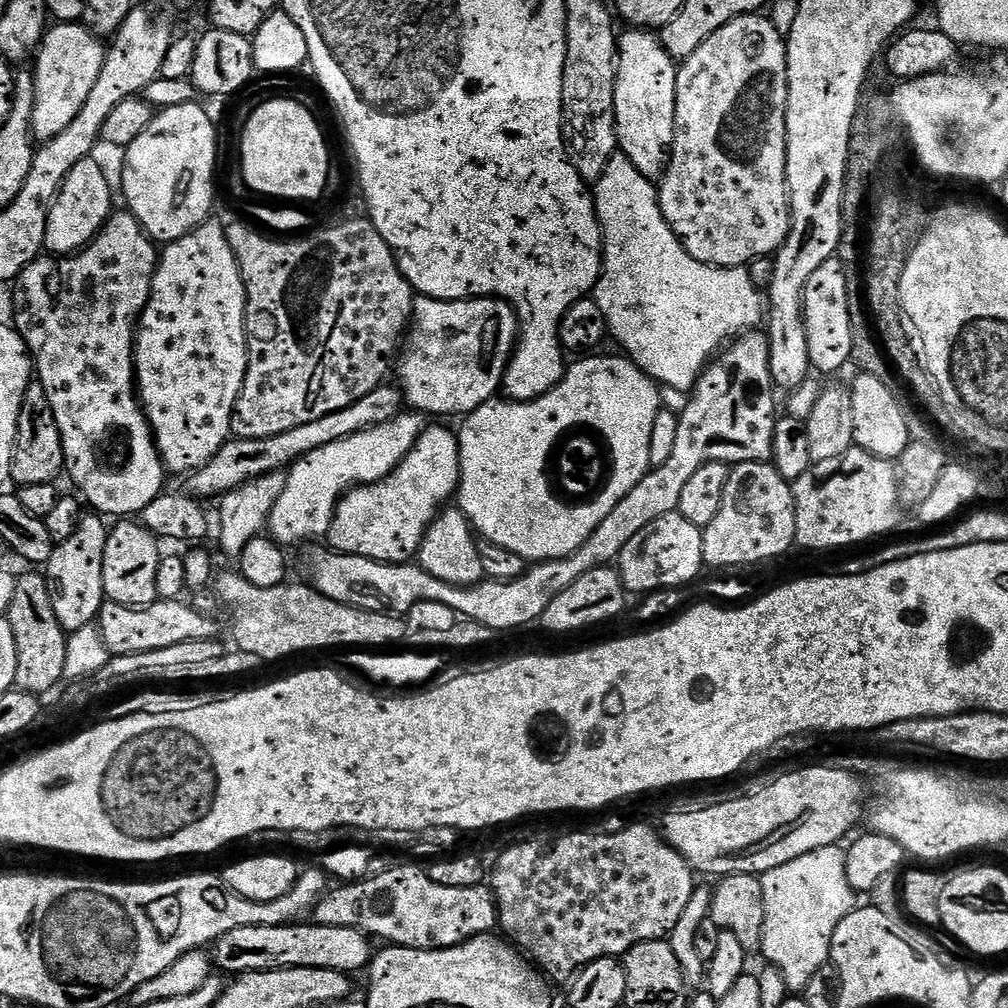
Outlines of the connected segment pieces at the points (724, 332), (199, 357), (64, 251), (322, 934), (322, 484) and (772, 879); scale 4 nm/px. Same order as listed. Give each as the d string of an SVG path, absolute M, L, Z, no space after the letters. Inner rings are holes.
M616 151L610 158L606 170L600 180L594 184L594 199L596 202L596 213L600 219L600 231L604 233L604 255L602 257L602 275L596 283L594 298L602 310L602 314L608 323L608 330L611 339L617 340L622 347L628 351L628 356L649 376L657 380L655 385L634 363L624 358L612 358L610 356L583 357L574 365L567 367L563 379L555 387L551 388L544 396L527 402L513 402L507 398L493 398L487 400L482 406L478 406L473 412L468 413L463 421L464 429L459 429L458 439L460 441L460 486L458 489L458 507L466 514L473 529L490 544L497 544L514 554L518 554L523 560L529 562L563 562L581 548L584 543L598 530L598 526L638 486L638 482L650 471L650 434L654 434L654 418L661 412L659 385L674 390L682 390L691 393L700 375L705 368L712 363L714 357L729 342L737 339L741 334L756 330L766 320L766 296L761 285L752 281L752 273L747 267L743 268L719 268L698 262L690 258L690 254L682 246L682 242L674 234L674 230L666 222L666 218L660 209L660 194L657 185L648 180L626 158L624 153Z
M210 218L190 234L163 245L152 279L152 293L136 330L136 387L152 425L160 461L169 473L191 473L222 450L232 436L232 415L248 369L246 286L230 250L227 227Z
M96 158L78 162L78 166L74 166L74 170L66 174L60 193L48 212L45 249L57 258L81 252L103 230L113 211L112 184L108 181L103 166L96 161Z
M293 922L282 926L238 926L238 930L230 930L230 934L222 934L214 941L210 948L210 959L224 974L302 967L353 974L359 968L364 970L371 965L374 955L371 943L373 941L358 929L315 922Z
M395 423L379 424L355 432L306 454L287 469L286 490L282 490L282 498L278 498L274 510L268 515L266 528L271 539L281 546L289 546L303 540L316 542L319 536L327 537L332 519L336 517L336 508L352 489L378 482L395 470L398 463L396 427Z
M840 844L822 846L818 850L810 850L810 854L802 854L794 858L794 862L786 862L786 866L778 866L774 870L763 873L762 894L766 906L766 922L762 934L762 956L767 963L777 968L789 993L803 993L806 982L814 978L815 972L829 963L832 955L832 939L834 930L838 930L838 922L846 918L858 907L858 893L850 886L846 878L846 852Z

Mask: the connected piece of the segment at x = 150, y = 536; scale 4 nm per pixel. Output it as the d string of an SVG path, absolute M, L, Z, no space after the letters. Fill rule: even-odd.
M132 518L119 521L117 528L108 533L106 558L102 562L102 582L105 597L113 604L129 604L132 608L142 608L157 600L156 583L158 566L162 555L161 541L150 529Z

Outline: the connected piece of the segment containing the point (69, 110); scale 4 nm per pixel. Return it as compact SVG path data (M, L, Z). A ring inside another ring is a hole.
M56 22L45 31L38 45L39 52L34 79L36 102L32 111L32 134L37 141L43 142L62 134L62 130L78 118L78 110L86 106L86 98L90 98L90 90L94 90L94 82L98 82L98 76L102 74L106 44L83 23Z

